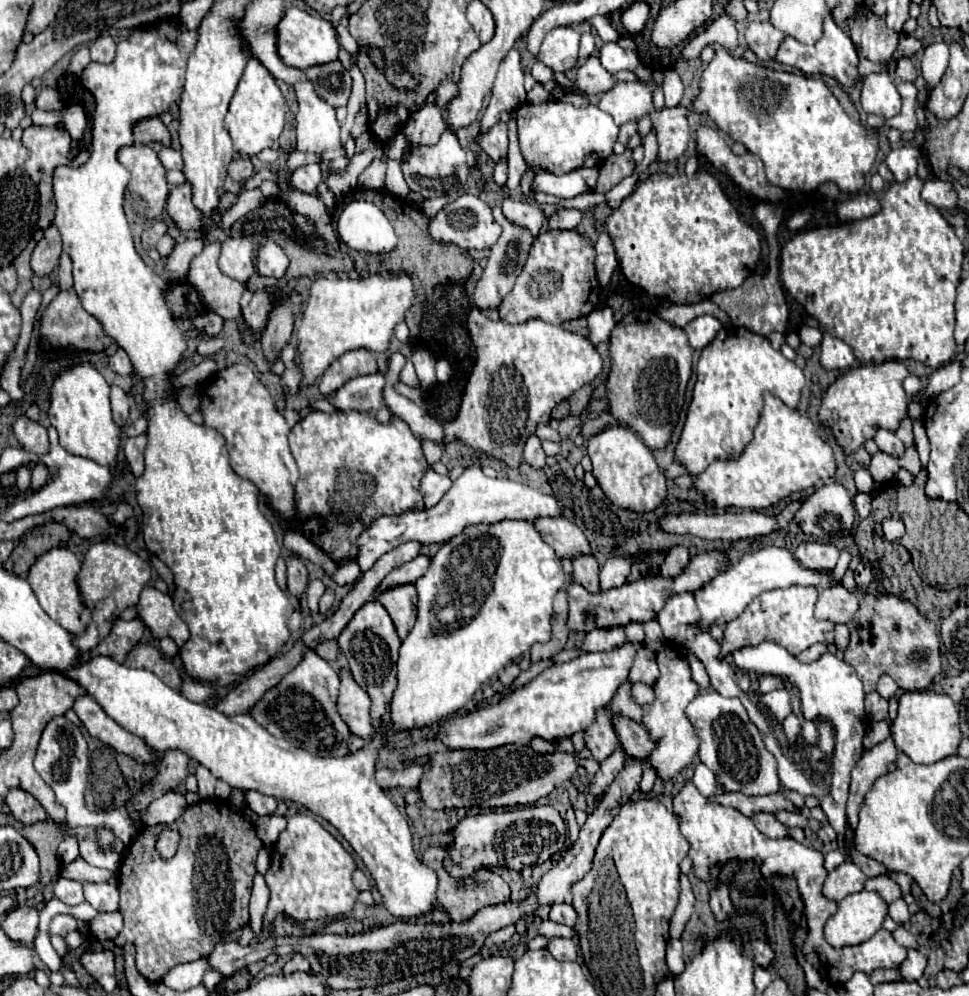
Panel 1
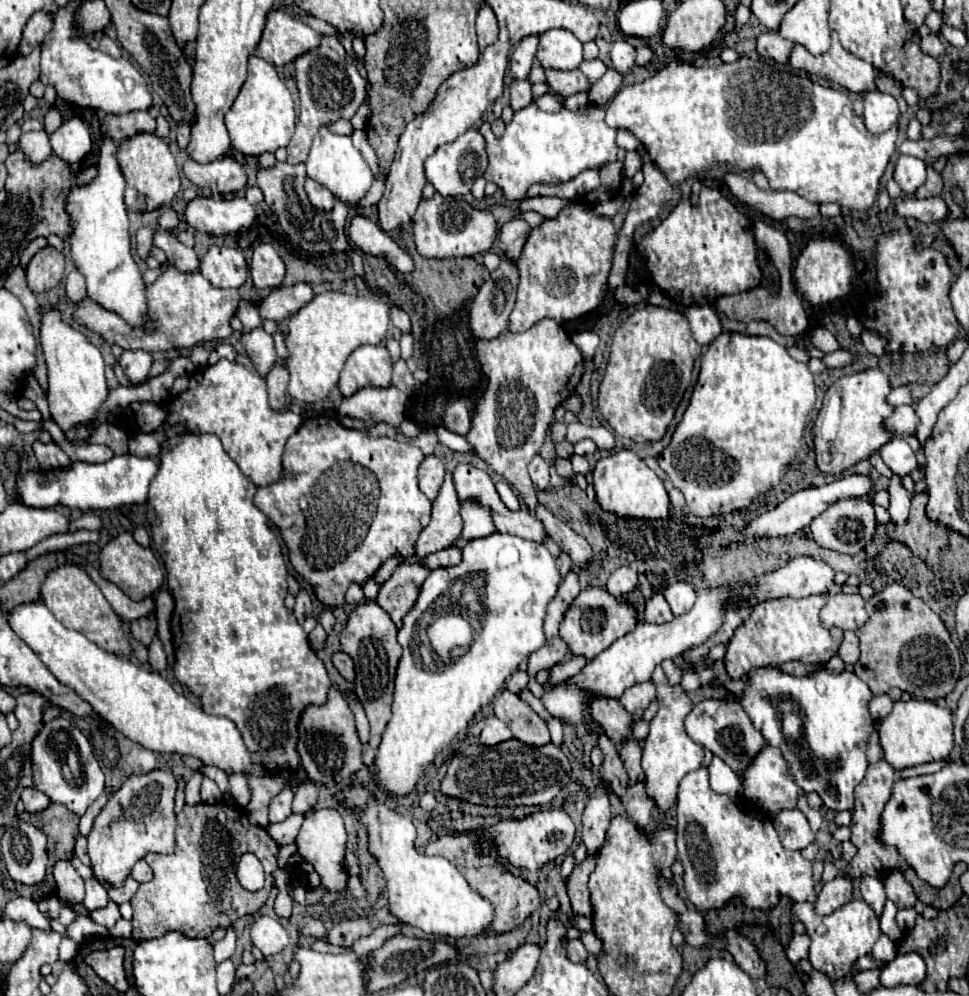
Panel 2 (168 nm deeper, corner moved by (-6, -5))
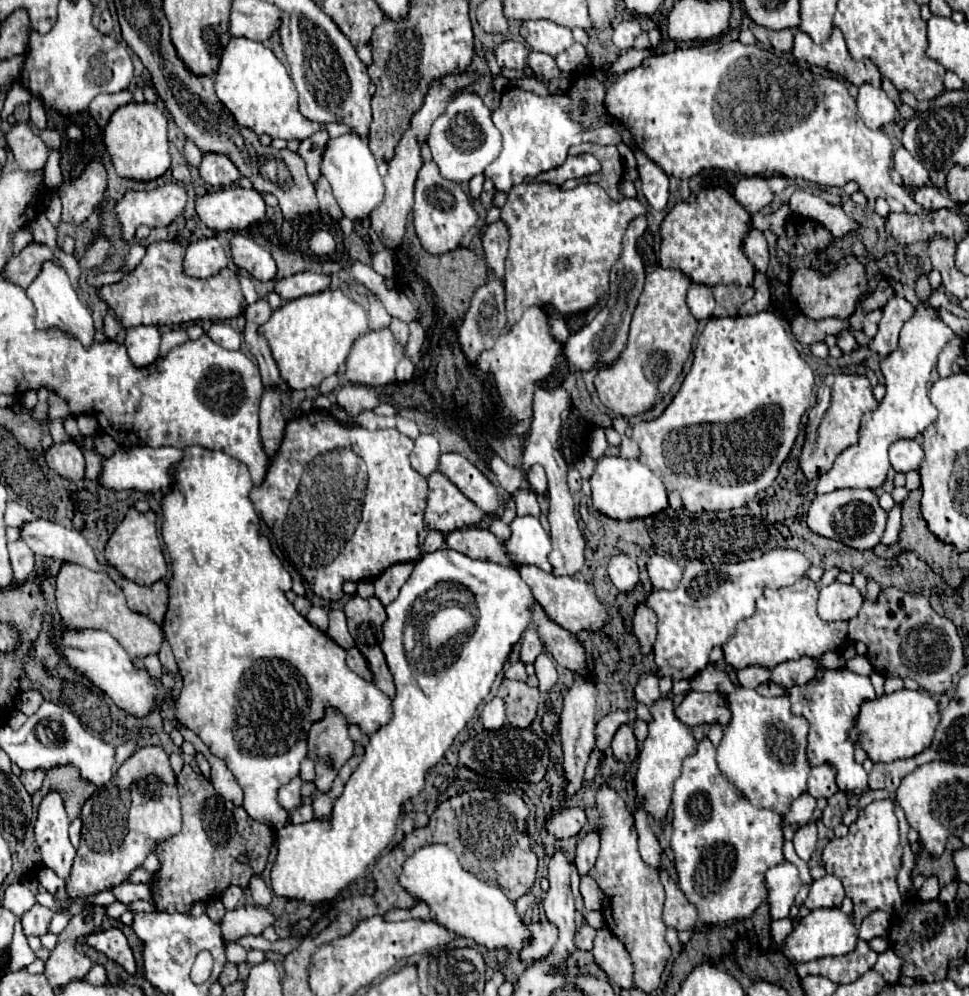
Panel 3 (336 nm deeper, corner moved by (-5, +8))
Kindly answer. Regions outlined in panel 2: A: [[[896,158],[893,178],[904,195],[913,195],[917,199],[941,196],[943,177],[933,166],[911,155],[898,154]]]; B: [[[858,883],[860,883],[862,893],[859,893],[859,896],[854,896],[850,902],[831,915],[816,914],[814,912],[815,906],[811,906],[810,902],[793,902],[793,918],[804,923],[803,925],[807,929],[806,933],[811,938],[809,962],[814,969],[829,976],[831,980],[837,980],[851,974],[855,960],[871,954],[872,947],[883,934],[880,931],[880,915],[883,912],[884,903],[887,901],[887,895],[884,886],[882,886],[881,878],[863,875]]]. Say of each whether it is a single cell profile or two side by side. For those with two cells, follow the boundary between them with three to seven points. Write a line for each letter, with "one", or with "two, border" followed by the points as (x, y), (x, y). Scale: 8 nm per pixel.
A: two, border (927, 165), (925, 180), (913, 194)
B: two, border (859, 896), (870, 905), (879, 916)

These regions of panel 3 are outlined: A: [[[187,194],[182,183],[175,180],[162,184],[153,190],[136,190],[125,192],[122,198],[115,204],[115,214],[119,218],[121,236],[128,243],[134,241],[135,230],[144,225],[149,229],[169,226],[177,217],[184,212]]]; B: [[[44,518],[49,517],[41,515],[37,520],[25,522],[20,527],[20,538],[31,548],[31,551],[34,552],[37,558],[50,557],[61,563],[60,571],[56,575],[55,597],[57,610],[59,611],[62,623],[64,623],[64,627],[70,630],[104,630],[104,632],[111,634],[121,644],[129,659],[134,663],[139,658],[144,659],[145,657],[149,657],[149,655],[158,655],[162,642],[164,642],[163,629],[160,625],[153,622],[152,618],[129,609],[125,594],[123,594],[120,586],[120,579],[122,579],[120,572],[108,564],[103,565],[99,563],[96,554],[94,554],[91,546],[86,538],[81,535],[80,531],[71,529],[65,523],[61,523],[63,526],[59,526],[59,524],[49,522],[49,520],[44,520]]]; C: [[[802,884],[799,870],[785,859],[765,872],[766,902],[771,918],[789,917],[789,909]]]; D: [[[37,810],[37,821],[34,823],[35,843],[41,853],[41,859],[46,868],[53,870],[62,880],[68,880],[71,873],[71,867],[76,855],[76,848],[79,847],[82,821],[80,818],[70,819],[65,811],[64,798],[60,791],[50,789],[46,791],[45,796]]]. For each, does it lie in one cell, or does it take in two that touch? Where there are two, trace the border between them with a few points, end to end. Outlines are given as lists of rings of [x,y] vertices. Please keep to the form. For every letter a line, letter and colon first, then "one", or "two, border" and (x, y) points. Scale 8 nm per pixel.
A: one
B: two, border (61, 564), (65, 561), (71, 561), (91, 569), (104, 571), (119, 583)
C: one
D: two, border (71, 820), (67, 826), (67, 835), (70, 843), (75, 848)

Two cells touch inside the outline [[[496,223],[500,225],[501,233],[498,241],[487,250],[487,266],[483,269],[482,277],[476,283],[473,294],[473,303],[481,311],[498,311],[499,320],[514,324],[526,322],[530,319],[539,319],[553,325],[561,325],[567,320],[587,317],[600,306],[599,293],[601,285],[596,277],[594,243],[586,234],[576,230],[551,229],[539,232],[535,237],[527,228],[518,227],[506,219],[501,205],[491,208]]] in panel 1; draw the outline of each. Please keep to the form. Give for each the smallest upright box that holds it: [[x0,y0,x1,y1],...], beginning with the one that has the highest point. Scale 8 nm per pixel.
[[473,205,535,311],[499,229,602,325]]

